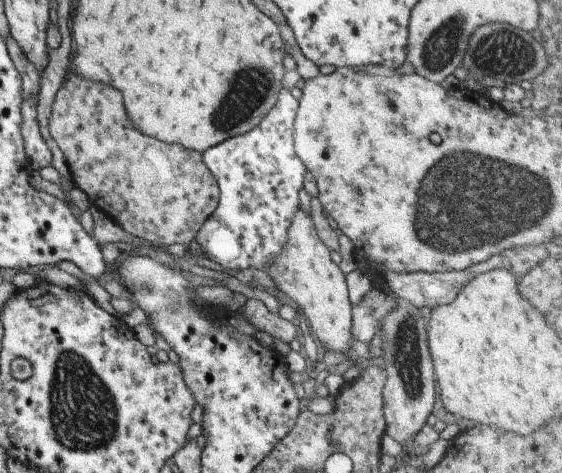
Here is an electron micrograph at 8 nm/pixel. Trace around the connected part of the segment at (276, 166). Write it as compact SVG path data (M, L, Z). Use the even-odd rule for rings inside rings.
M279 89L276 104L256 126L244 134L225 138L201 154L205 167L216 180L219 201L212 214L198 229L194 241L202 247L204 257L224 268L256 268L264 271L287 242L288 225L298 206L298 190L302 188L302 178L306 171L293 149L293 120L297 115L298 105L298 99L292 96L289 89Z

